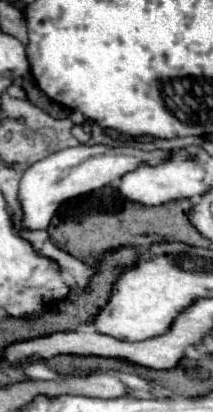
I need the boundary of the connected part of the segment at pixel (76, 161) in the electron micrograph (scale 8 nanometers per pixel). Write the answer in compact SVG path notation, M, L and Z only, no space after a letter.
M78 145L52 153L50 157L34 163L20 181L20 203L24 211L24 223L30 229L46 229L56 209L66 201L90 191L102 189L120 181L122 175L138 169L138 165L158 165L168 151L142 151L134 147L110 147L110 145Z

